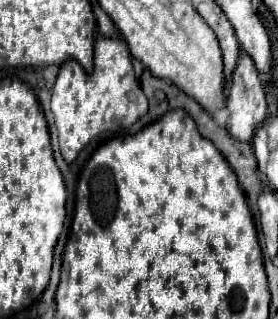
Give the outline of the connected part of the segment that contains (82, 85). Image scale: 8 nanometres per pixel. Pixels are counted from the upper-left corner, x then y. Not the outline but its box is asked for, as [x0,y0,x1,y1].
[51,38,147,162]

